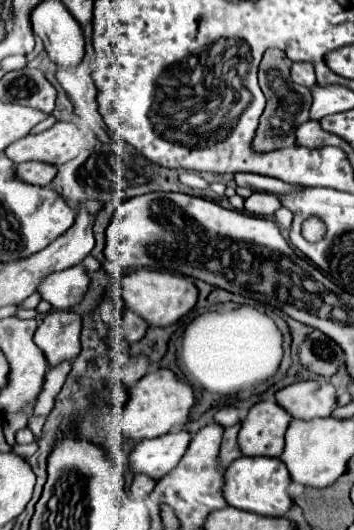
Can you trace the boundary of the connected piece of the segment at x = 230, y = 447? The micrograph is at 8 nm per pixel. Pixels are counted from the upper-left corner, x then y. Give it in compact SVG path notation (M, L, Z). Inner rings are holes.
M235 424L235 426L225 428L225 432L223 432L223 444L221 444L221 466L223 468L227 468L233 460L243 456L239 450L239 444L237 444L239 428L241 428L241 424Z

